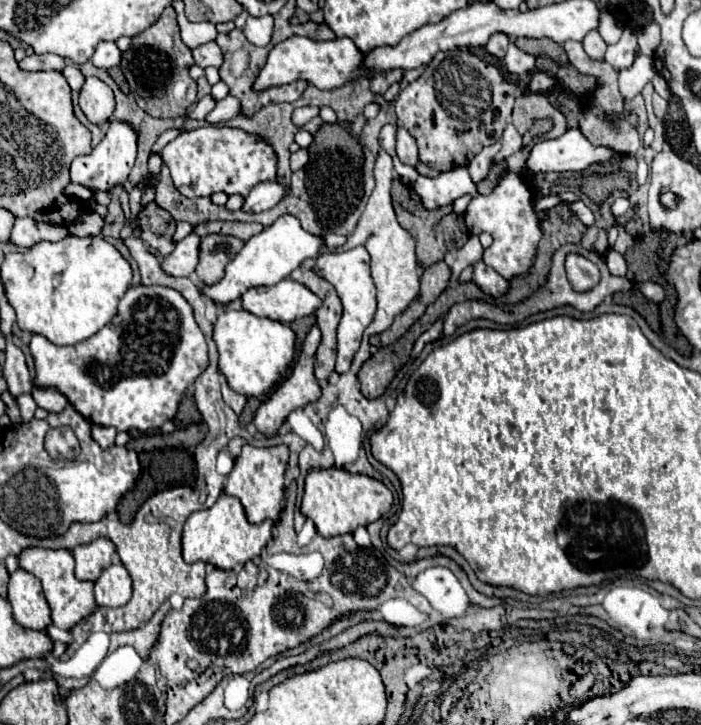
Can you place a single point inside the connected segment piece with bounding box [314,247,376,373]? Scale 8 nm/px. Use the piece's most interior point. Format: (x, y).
(349, 273)

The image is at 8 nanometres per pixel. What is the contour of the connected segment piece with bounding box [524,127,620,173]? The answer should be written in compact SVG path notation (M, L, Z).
M568 129L558 139L546 139L532 147L526 159L526 171L530 173L564 173L564 171L582 171L592 163L618 161L620 155L606 147L594 147L582 131Z

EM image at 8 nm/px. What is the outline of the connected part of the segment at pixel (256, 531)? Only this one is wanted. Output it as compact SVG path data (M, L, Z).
M222 493L210 509L194 511L186 519L184 531L182 531L184 561L186 563L204 561L204 563L212 563L218 569L230 571L234 565L238 565L238 563L244 565L246 561L250 561L262 553L262 549L266 547L266 543L272 537L272 525L274 523L270 519L266 519L258 525L248 523L242 503L236 497Z

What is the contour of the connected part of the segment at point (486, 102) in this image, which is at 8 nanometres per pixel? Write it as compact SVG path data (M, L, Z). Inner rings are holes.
M454 49L446 53L436 53L434 59L426 65L424 73L400 91L394 105L398 123L402 123L418 143L420 161L436 171L450 171L458 165L468 165L470 159L474 159L474 155L482 151L482 147L500 141L514 107L514 99L520 93L522 91L518 89L518 85L506 81L500 75L498 67L482 61L468 49Z

